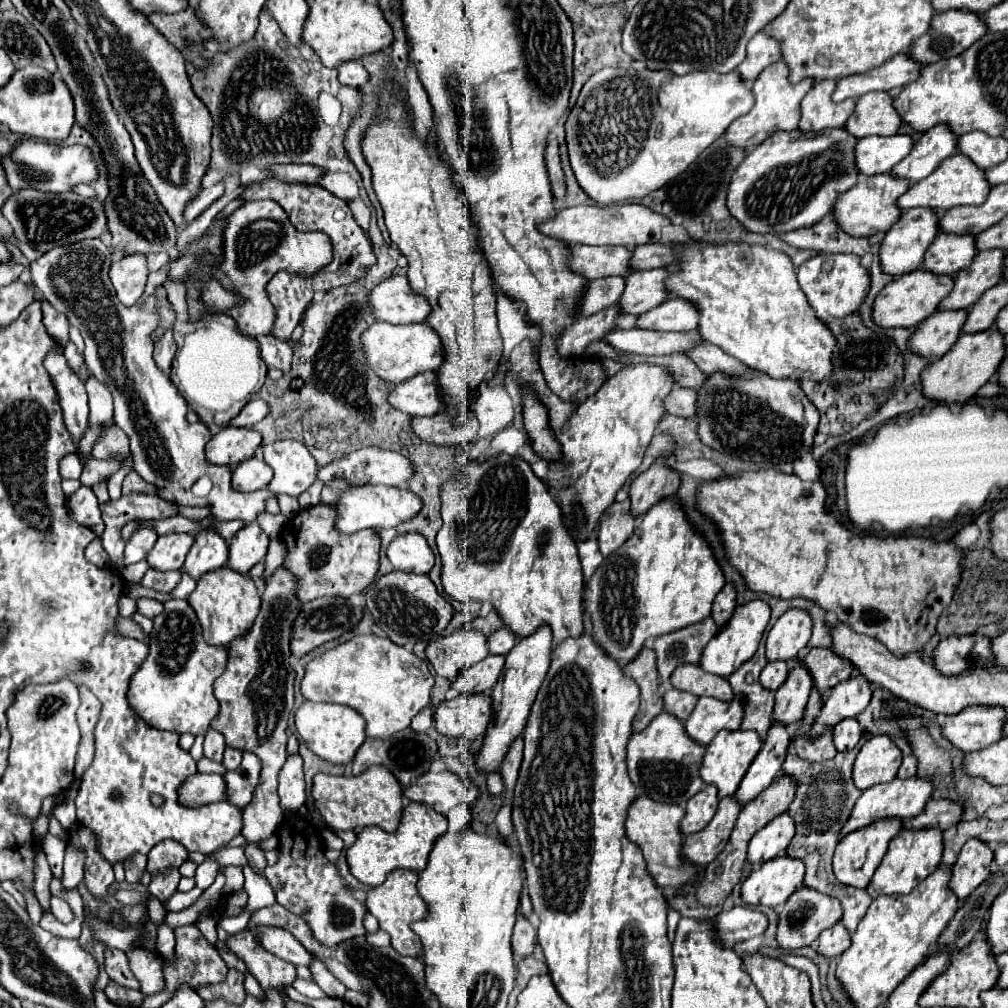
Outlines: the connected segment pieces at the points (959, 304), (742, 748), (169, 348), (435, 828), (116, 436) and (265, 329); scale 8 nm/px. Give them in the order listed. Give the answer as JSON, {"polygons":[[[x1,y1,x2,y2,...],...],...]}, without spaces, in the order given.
{"polygons":[[[988,249,980,251,972,265,964,271,958,271,956,283,948,299,940,303,940,309,968,309,972,307,980,295,988,291,988,287,994,287,1002,281,1002,269,1004,269,1004,257,1006,253,1000,249]],[[724,729,708,745,704,761,702,761,702,767,700,767,700,777,706,783,714,783,718,787,720,797,732,795,732,793,736,793,742,777,746,775,752,759,758,755,760,747,762,747,762,739,758,737,756,731,752,731,752,729,748,729,748,731,742,731,742,729,728,731,728,729]],[[166,329,164,335,154,343,154,361,164,373,170,371,170,363,172,363,174,353,176,353,176,343,174,343,172,331]],[[412,801,408,807,404,807,402,821,394,833,386,833,380,827,366,827,358,833,356,843,346,851,346,859,350,865,352,875,370,885,376,887,384,883,386,875,394,869,412,869,412,871,422,871,426,867,428,855,432,851,434,841,444,835,448,829,448,821,442,813,434,811,432,807,426,807,424,803]],[[114,423,104,425,100,431,100,437,96,439,92,447,92,457,96,459,106,459,110,455,120,455,122,461,128,457,128,435,124,435]],[[260,199,246,201,228,217,228,231,224,237,224,263,220,263,216,271,212,271,212,267,204,267,200,275,216,275,224,283,224,287,248,299,244,307,228,311,228,315,236,319,238,329,244,335,258,337,272,335,276,321,276,309,270,303,266,291,266,285,272,275,280,269,308,271,312,275,312,271,318,271,320,267,328,265,330,259,330,239,326,235,290,235,290,221,284,209,272,199]]]}

